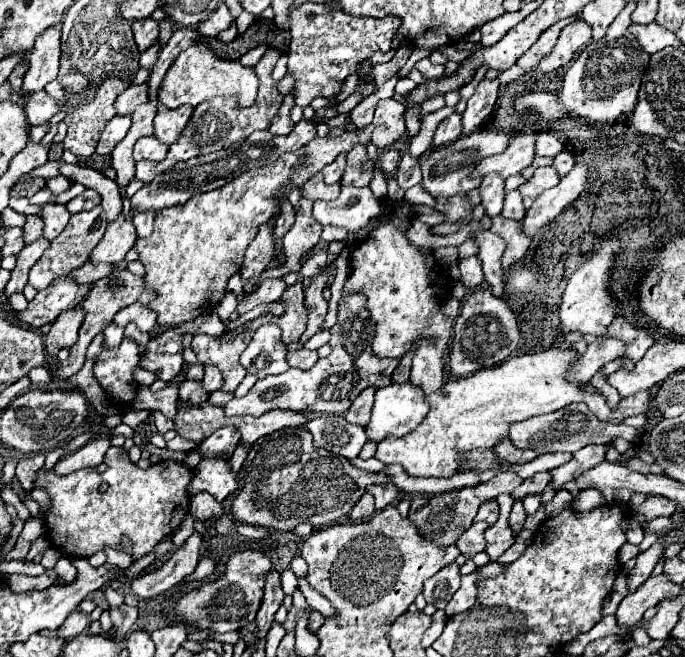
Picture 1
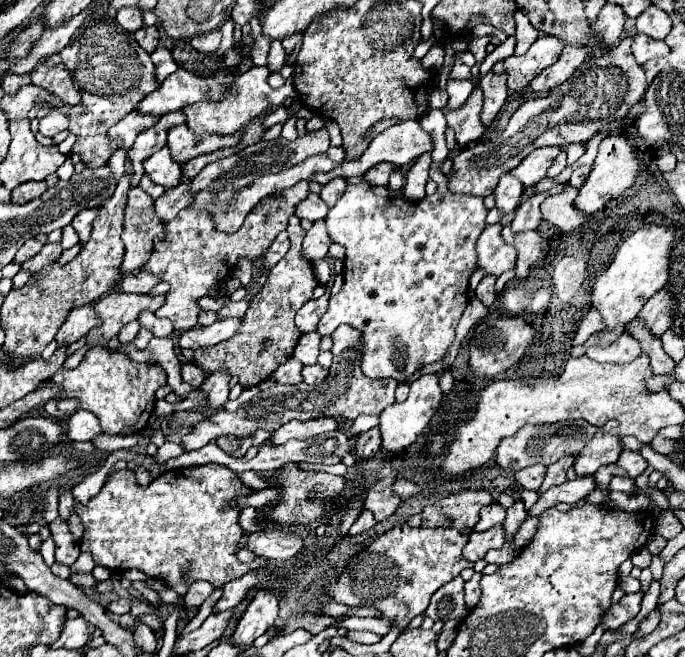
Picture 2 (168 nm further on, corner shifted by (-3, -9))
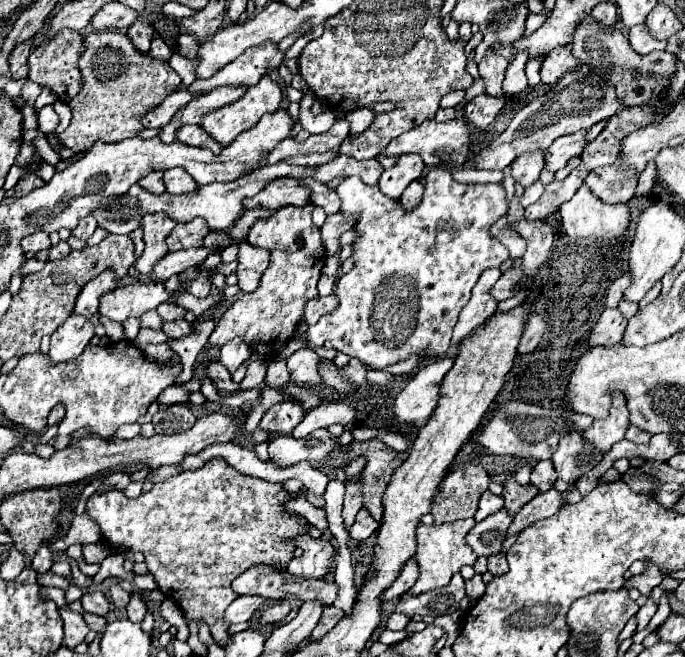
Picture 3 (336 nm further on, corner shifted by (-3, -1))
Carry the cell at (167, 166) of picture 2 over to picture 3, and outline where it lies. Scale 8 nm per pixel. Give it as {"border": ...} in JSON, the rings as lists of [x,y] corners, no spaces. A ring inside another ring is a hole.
{"border":[[[171,168],[163,172],[163,182],[167,186],[169,194],[181,194],[181,192],[193,192],[195,190],[195,180],[183,172],[183,168]]]}

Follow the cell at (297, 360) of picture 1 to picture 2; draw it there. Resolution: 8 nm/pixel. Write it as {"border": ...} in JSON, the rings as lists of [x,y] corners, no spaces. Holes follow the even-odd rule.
{"border":[[[315,364],[315,366],[305,366],[305,368],[303,368],[303,380],[305,380],[307,384],[311,384],[311,386],[321,384],[327,376],[329,376],[329,370],[321,368],[319,364]]]}

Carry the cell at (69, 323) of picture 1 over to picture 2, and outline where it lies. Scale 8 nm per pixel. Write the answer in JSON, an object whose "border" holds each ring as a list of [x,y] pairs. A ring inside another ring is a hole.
{"border":[[[93,304],[73,308],[73,312],[67,316],[65,324],[59,328],[55,340],[57,340],[57,344],[73,344],[95,326],[99,326],[99,316],[95,314]]]}

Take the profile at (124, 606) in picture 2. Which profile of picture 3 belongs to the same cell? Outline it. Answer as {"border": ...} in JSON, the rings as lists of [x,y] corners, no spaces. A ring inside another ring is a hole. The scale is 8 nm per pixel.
{"border":[[[87,592],[81,598],[85,612],[93,612],[99,616],[105,616],[109,612],[109,598],[103,592]]]}

